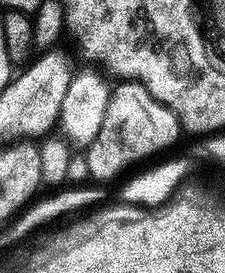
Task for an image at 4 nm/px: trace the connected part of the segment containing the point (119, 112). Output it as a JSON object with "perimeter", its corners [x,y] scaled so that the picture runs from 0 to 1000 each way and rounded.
{"perimeter":[[[582,300],[520,304],[480,341],[436,505],[418,505],[382,549],[396,648],[427,667],[498,659],[547,615],[756,538],[796,498],[809,498],[809,473],[782,421],[689,366],[640,315]]]}

